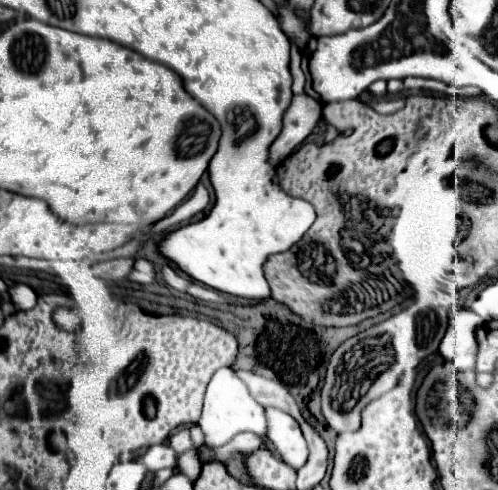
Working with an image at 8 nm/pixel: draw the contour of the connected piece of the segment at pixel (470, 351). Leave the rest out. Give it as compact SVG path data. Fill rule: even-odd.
M454 308L450 312L450 326L440 344L440 354L454 362L456 370L468 370L474 366L476 358L476 328L482 324L472 310Z

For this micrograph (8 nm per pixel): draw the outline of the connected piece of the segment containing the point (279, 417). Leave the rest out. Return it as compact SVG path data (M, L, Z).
M264 408L264 410L268 420L266 438L272 444L274 452L290 468L294 470L302 468L308 458L308 448L306 448L306 440L302 436L298 422L290 414L278 408Z

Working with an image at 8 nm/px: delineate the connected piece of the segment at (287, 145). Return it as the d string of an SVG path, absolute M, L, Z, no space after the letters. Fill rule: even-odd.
M306 94L294 96L284 114L284 128L270 148L270 162L276 166L292 154L322 118L322 104Z

